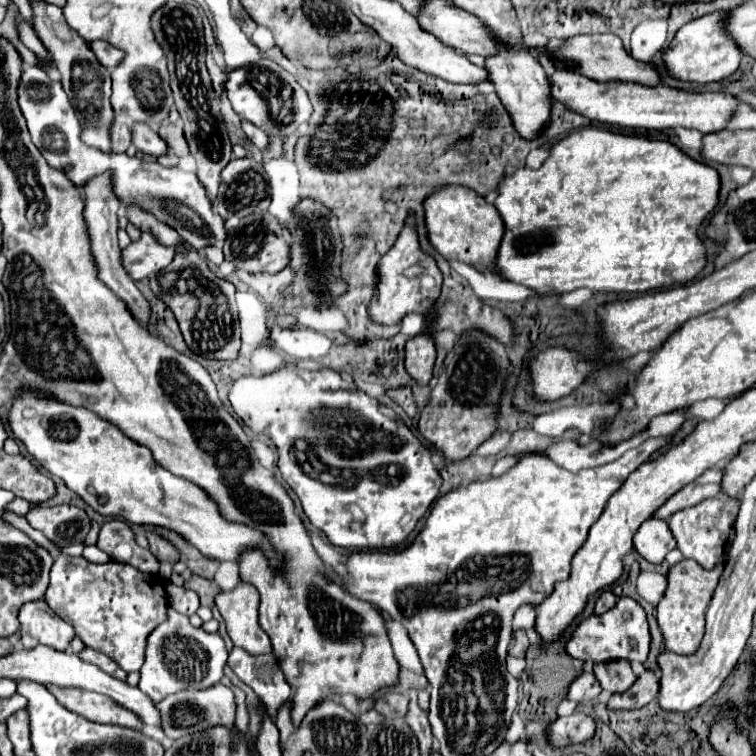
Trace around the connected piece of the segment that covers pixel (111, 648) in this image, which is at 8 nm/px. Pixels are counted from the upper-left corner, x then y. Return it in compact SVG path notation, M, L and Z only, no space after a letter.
M60 555L52 565L50 587L44 599L58 617L62 617L76 629L76 635L84 641L84 645L108 655L128 673L140 671L144 663L146 637L150 635L150 631L154 631L154 627L158 627L166 619L166 607L168 607L168 595L164 583L156 575L140 573L138 569L116 561L100 565L90 563L84 557L64 557L64 555Z

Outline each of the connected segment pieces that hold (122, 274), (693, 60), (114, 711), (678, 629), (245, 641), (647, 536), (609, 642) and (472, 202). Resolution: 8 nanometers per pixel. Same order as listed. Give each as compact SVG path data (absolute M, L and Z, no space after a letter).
M100 175L94 177L88 185L86 185L86 207L84 207L84 219L86 219L86 227L88 227L88 235L90 235L90 247L92 247L92 255L98 267L98 279L110 287L130 309L130 313L134 315L136 321L140 321L142 325L148 325L150 319L150 303L146 301L146 297L138 291L138 287L134 285L134 281L128 277L128 273L124 271L122 263L120 263L120 247L118 247L118 207L120 201L116 199L116 195L110 189L110 175Z
M712 13L712 15L704 15L680 27L670 47L664 51L662 61L672 79L706 85L712 81L728 79L740 65L740 51L724 29L722 13Z
M46 685L50 693L58 699L60 705L70 709L76 715L82 715L88 721L94 723L106 723L106 725L120 725L130 729L142 729L142 721L132 711L126 711L122 705L114 703L106 695L82 691L82 689L62 689L56 685Z
M682 559L668 571L668 589L664 599L656 607L658 625L662 629L666 649L678 655L690 655L690 651L696 651L702 635L704 635L704 613L706 607L714 595L714 587L718 585L718 579L722 575L722 563L718 563L714 569L698 567L692 559Z
M240 581L232 591L220 591L214 599L226 621L228 635L236 647L252 655L272 653L270 639L258 623L258 591L254 585Z
M648 519L640 525L638 533L634 535L634 549L646 561L658 565L664 561L666 553L676 547L670 527L662 519Z
M620 597L616 607L606 611L604 615L590 615L578 623L572 631L572 637L566 643L566 653L580 661L600 663L600 661L638 661L644 663L650 649L650 631L644 609L630 597Z
M444 185L424 199L424 221L430 245L446 259L462 261L478 271L490 271L500 247L504 223L494 205L486 203L476 191L462 185Z

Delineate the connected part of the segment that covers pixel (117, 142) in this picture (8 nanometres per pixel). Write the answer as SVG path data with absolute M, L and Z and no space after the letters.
M122 115L116 116L111 126L111 144L114 153L123 152L123 147L132 144L132 133L130 127L133 121Z

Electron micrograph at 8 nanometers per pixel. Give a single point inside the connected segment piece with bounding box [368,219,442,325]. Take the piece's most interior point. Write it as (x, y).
(409, 282)

